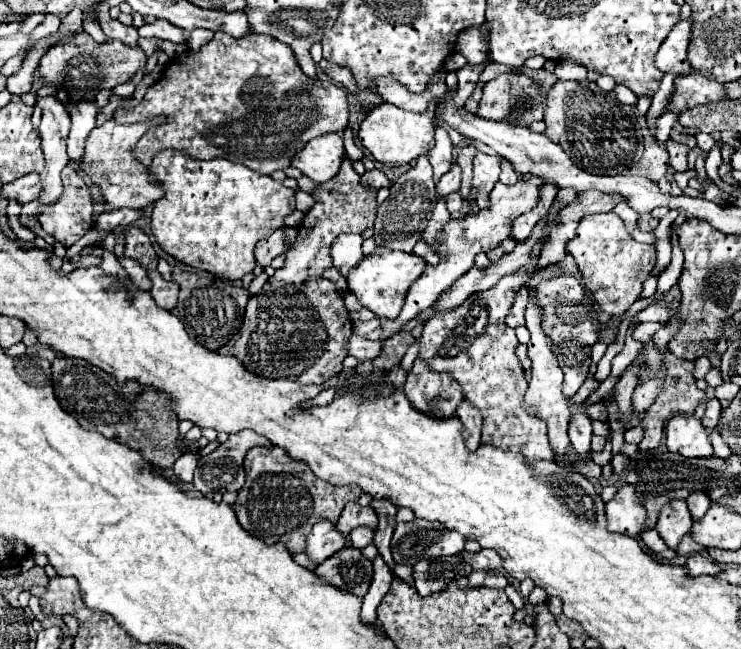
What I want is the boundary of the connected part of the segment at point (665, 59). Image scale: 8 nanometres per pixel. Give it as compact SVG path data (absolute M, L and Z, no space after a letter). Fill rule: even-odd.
M680 21L674 25L670 31L668 39L660 45L660 51L656 55L656 67L662 73L670 73L674 77L688 75L692 71L686 51L688 51L688 41L690 41L690 25L692 21Z

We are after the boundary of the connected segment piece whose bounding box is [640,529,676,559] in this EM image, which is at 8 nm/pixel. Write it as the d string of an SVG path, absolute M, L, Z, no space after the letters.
M648 529L648 531L644 531L640 537L642 537L642 541L644 541L660 559L674 559L674 557L676 557L676 553L660 539L660 535L658 535L656 529Z

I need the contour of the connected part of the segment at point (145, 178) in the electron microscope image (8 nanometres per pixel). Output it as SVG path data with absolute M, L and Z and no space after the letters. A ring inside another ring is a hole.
M154 117L144 123L132 123L132 125L118 125L114 119L106 121L104 125L92 129L92 133L86 139L86 151L84 151L84 163L80 163L80 171L90 177L94 185L98 185L102 201L108 203L114 209L144 209L150 203L164 197L162 187L154 181L154 177L148 173L148 169L140 163L136 163L132 155L132 147L136 141L154 125L164 123L164 117Z

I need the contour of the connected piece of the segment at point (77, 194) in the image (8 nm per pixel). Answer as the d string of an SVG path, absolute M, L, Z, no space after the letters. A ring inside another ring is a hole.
M70 165L64 167L62 183L64 183L64 193L60 195L60 199L52 207L40 211L36 217L38 217L38 221L40 221L40 225L46 233L50 233L64 247L72 247L94 225L94 221L92 221L94 201L92 201L92 195L90 195L90 187L86 185L84 177L78 175L78 171L74 167L70 167Z

